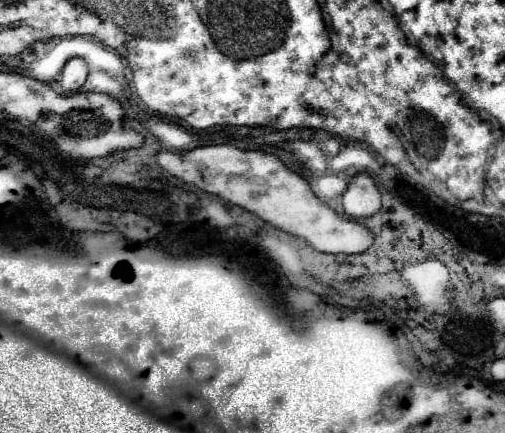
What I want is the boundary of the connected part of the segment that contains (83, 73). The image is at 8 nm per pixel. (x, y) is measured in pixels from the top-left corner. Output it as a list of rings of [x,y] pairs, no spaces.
[[[71,58],[65,68],[57,74],[57,78],[49,84],[59,94],[74,93],[83,86],[87,78],[87,64],[83,58]]]

